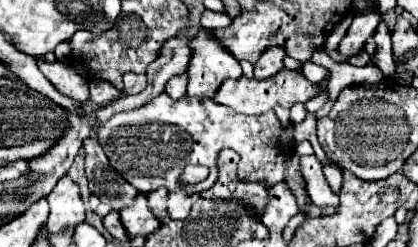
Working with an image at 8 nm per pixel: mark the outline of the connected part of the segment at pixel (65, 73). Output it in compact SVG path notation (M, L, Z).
M38 57L38 67L42 69L42 73L46 75L46 79L60 91L66 93L68 97L74 97L82 103L88 101L88 81L84 77L80 77L70 63L48 63L44 57Z

